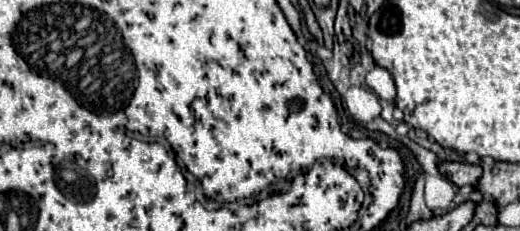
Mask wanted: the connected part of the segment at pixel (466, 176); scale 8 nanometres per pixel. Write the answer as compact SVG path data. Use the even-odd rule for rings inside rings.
M441 162L439 172L459 188L475 186L483 174L479 164L469 164L469 162Z

